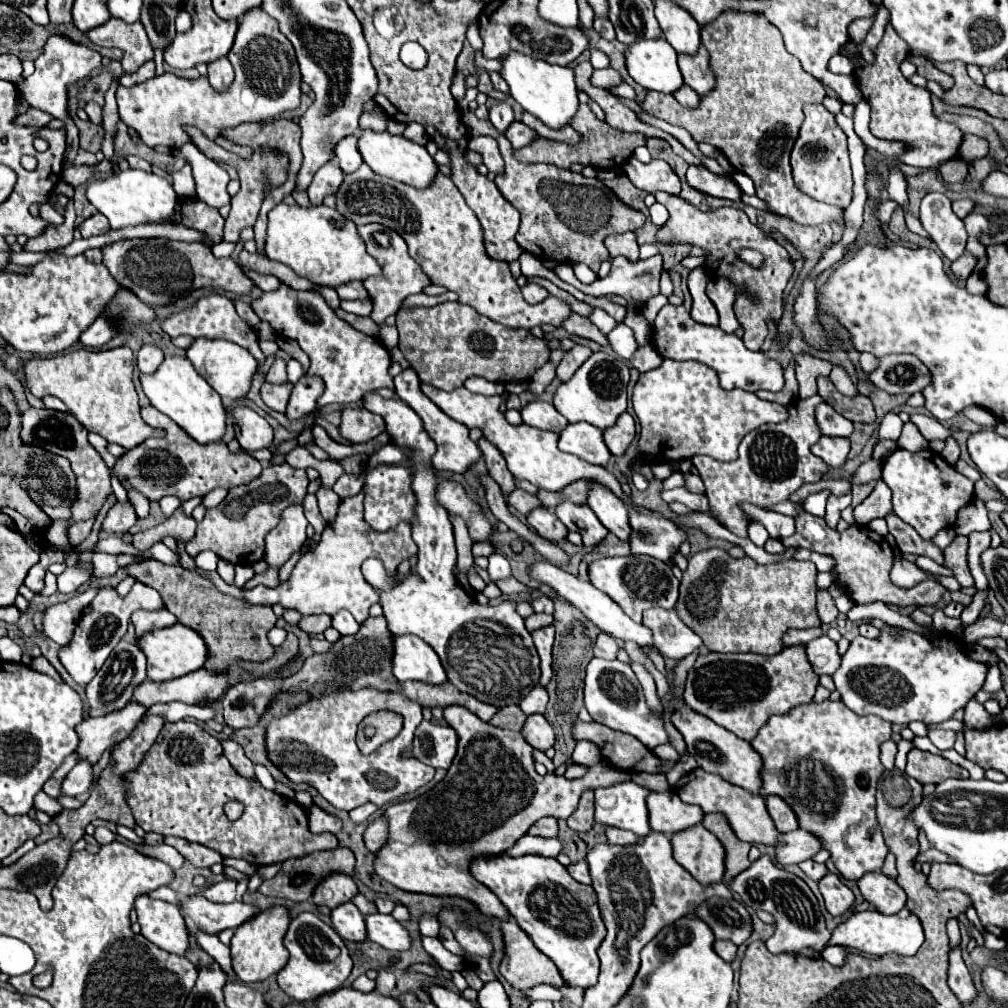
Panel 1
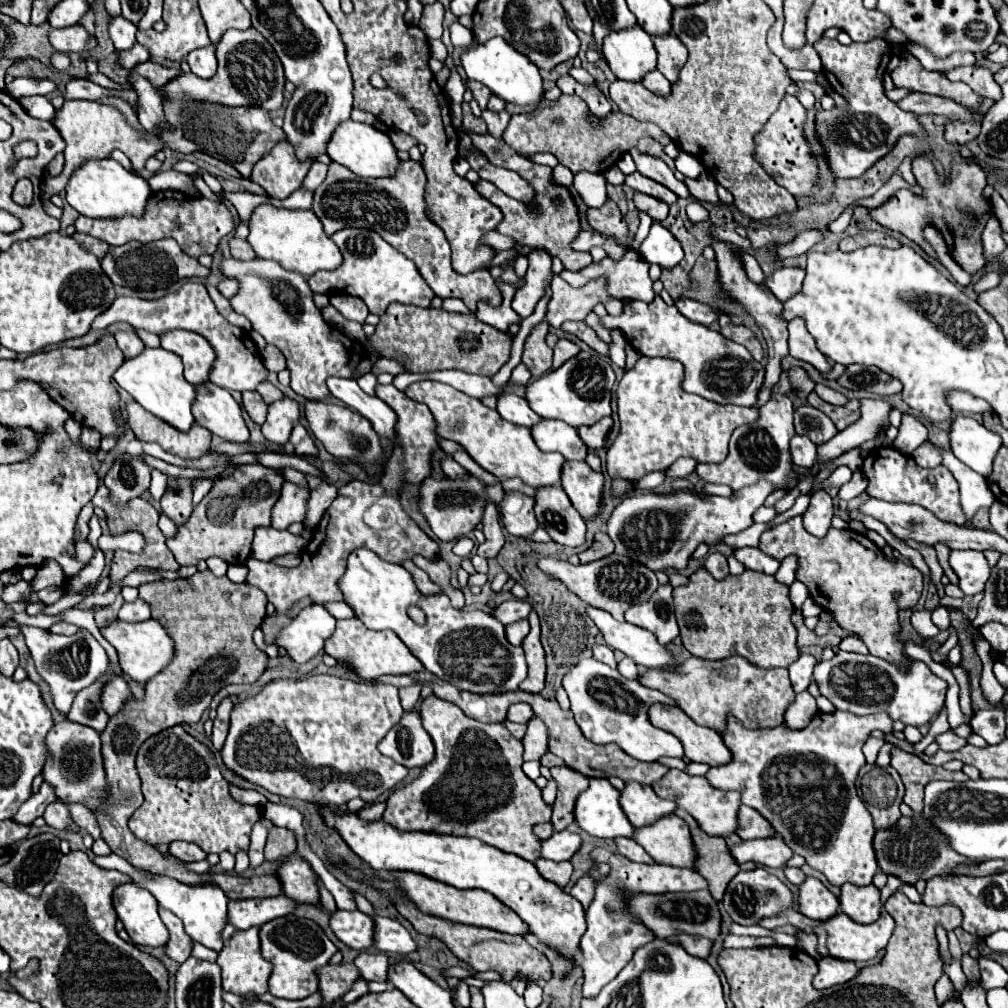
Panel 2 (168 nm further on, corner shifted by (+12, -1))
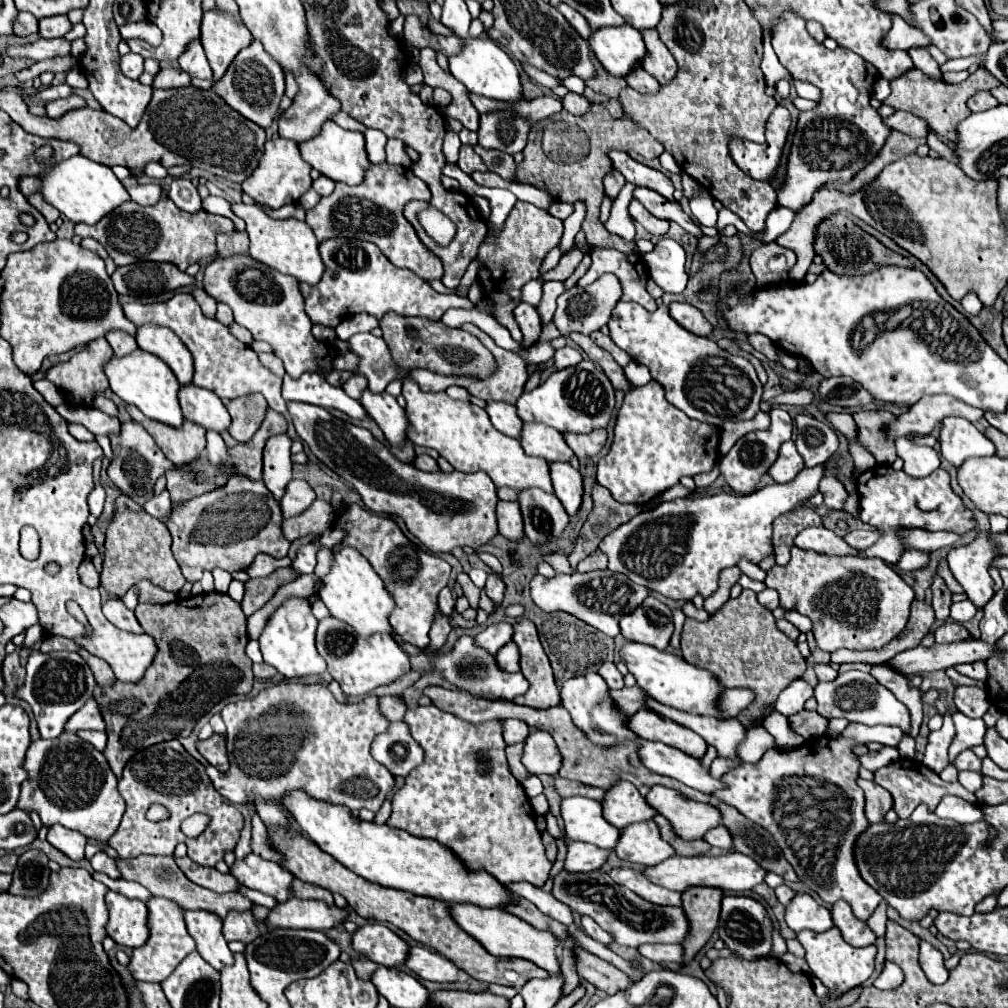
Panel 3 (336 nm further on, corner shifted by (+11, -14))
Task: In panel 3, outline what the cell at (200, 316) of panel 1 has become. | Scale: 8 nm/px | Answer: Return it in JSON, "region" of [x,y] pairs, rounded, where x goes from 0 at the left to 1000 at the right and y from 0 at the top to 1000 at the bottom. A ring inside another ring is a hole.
{"region":[[[174,291],[172,297],[164,301],[154,303],[140,303],[140,301],[124,301],[122,303],[124,314],[134,320],[134,324],[140,324],[144,320],[154,320],[160,324],[168,324],[189,348],[193,356],[193,374],[191,380],[195,384],[203,384],[211,388],[219,396],[233,396],[241,392],[261,390],[267,404],[283,410],[285,398],[279,394],[279,376],[273,374],[267,366],[263,366],[257,360],[255,350],[245,344],[243,340],[235,338],[223,322],[219,322],[215,316],[207,316],[199,311],[199,305],[191,297],[189,291]]]}

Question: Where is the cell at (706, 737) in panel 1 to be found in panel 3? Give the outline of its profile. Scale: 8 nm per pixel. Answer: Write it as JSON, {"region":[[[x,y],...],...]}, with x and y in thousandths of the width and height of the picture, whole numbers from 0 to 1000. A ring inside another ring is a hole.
{"region":[[[636,703],[630,709],[626,709],[624,721],[638,733],[654,735],[664,741],[676,743],[678,747],[682,747],[689,753],[697,753],[701,747],[699,733],[695,733],[686,723],[682,723],[662,711],[656,711],[644,703]]]}

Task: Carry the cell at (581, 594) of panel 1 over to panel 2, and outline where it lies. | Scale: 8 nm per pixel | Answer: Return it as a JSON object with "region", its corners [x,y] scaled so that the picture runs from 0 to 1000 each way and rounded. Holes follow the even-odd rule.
{"region":[[[583,603],[583,611],[589,615],[593,625],[599,629],[599,635],[605,643],[619,647],[633,661],[641,663],[671,663],[669,651],[663,643],[655,641],[651,631],[639,623],[633,623],[623,617],[609,615],[603,607],[593,603]]]}

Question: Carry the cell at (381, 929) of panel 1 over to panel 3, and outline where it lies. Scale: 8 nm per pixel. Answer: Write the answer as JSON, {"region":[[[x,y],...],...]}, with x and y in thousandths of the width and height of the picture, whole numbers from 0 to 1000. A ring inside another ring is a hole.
{"region":[[[418,938],[406,939],[406,945],[400,957],[408,961],[412,967],[416,967],[418,971],[436,973],[436,975],[453,973],[453,965],[455,965],[455,959],[451,959],[443,949],[428,941],[422,941]]]}

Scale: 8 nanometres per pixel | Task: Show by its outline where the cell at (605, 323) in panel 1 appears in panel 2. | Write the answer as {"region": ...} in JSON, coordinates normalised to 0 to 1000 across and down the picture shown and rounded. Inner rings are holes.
{"region":[[[651,294],[645,302],[635,298],[621,300],[615,313],[601,313],[597,315],[597,321],[605,327],[619,329],[629,347],[639,353],[657,353],[677,359],[677,387],[683,391],[702,395],[710,401],[750,401],[750,391],[758,379],[758,363],[750,359],[738,343],[718,335],[714,329],[708,329],[698,321],[685,319],[673,310],[671,304],[663,304],[655,294]]]}

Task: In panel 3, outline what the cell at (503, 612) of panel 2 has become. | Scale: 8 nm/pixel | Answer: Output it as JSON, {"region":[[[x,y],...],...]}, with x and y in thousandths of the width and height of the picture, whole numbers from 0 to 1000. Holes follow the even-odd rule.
{"region":[[[489,618],[483,624],[479,624],[473,632],[473,640],[481,642],[483,646],[489,646],[489,650],[509,634],[509,620],[507,618]]]}

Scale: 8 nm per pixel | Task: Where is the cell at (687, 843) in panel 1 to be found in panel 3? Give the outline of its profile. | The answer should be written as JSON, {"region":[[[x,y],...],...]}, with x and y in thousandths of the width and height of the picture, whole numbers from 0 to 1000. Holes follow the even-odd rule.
{"region":[[[644,814],[632,816],[630,820],[616,824],[616,832],[610,840],[610,846],[618,854],[634,858],[652,858],[670,848],[670,842],[656,830],[652,816]]]}

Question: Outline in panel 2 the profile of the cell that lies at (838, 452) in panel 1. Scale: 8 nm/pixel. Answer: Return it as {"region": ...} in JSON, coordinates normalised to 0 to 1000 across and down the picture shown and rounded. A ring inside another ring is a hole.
{"region":[[[788,433],[784,438],[784,450],[786,450],[786,460],[794,464],[802,464],[810,456],[810,440],[804,438],[804,435]]]}

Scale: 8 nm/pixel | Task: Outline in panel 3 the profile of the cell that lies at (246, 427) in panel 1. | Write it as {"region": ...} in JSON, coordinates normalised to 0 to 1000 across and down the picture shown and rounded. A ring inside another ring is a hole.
{"region":[[[189,380],[188,384],[180,384],[178,398],[186,418],[215,430],[221,430],[227,426],[229,412],[225,410],[223,402],[213,390],[203,388],[201,384],[193,384]]]}

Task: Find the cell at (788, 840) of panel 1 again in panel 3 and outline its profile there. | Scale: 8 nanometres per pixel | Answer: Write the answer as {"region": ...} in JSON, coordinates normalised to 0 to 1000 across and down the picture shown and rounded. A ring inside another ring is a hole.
{"region":[[[719,846],[715,850],[703,850],[703,848],[691,848],[691,850],[674,850],[668,848],[666,852],[660,852],[658,856],[650,860],[638,862],[640,870],[648,874],[650,878],[668,882],[668,884],[680,884],[686,878],[701,878],[701,880],[713,880],[719,886],[739,886],[747,882],[751,876],[757,876],[761,864],[745,850],[737,846]]]}

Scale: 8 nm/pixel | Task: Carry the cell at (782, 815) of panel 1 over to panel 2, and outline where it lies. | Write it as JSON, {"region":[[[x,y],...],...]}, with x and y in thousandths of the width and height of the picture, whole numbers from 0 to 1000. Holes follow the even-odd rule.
{"region":[[[734,800],[734,808],[732,808],[732,815],[734,819],[730,821],[730,827],[736,833],[746,833],[746,831],[762,831],[768,827],[768,821],[758,815],[758,812],[754,812],[754,808],[742,800]]]}

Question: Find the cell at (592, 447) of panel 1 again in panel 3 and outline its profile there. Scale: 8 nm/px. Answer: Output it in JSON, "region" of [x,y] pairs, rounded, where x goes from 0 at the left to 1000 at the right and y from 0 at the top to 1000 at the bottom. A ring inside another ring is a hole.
{"region":[[[519,420],[517,443],[523,451],[537,453],[545,459],[549,457],[564,459],[566,453],[570,453],[570,449],[559,436],[559,430],[553,430],[549,424],[537,420],[525,420],[525,422]]]}

